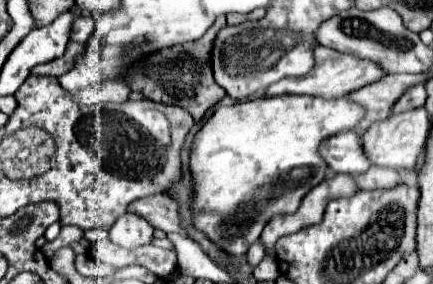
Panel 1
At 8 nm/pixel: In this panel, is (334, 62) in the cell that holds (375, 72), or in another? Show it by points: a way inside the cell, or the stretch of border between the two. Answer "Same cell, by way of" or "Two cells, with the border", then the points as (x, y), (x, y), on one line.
Same cell, by way of (340, 63)

